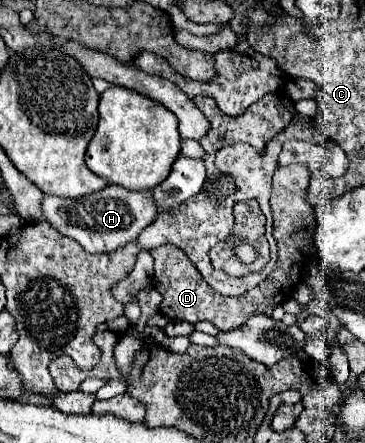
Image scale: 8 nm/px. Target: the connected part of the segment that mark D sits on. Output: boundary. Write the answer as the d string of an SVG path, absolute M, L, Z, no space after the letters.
M293 163L287 167L279 167L273 175L273 195L271 195L271 209L273 209L273 237L279 245L279 261L271 273L269 279L265 279L261 285L253 287L249 293L241 297L223 297L209 285L205 285L205 279L197 271L197 267L191 263L191 259L177 249L171 243L165 243L157 249L151 249L151 255L155 259L155 289L163 295L161 301L161 313L173 321L211 321L217 329L229 331L241 327L247 317L263 313L271 315L273 307L283 305L295 291L295 285L301 281L301 261L307 257L307 251L313 247L313 225L317 223L313 217L313 207L305 201L307 187L311 181L311 171L307 165Z

